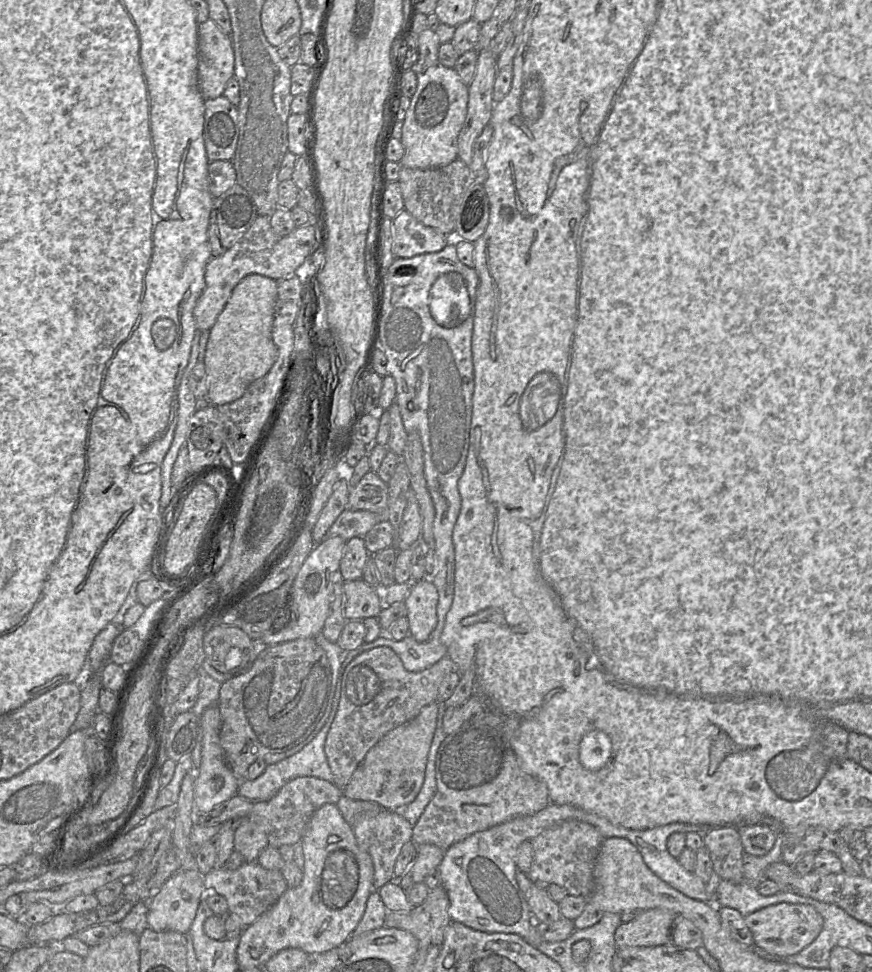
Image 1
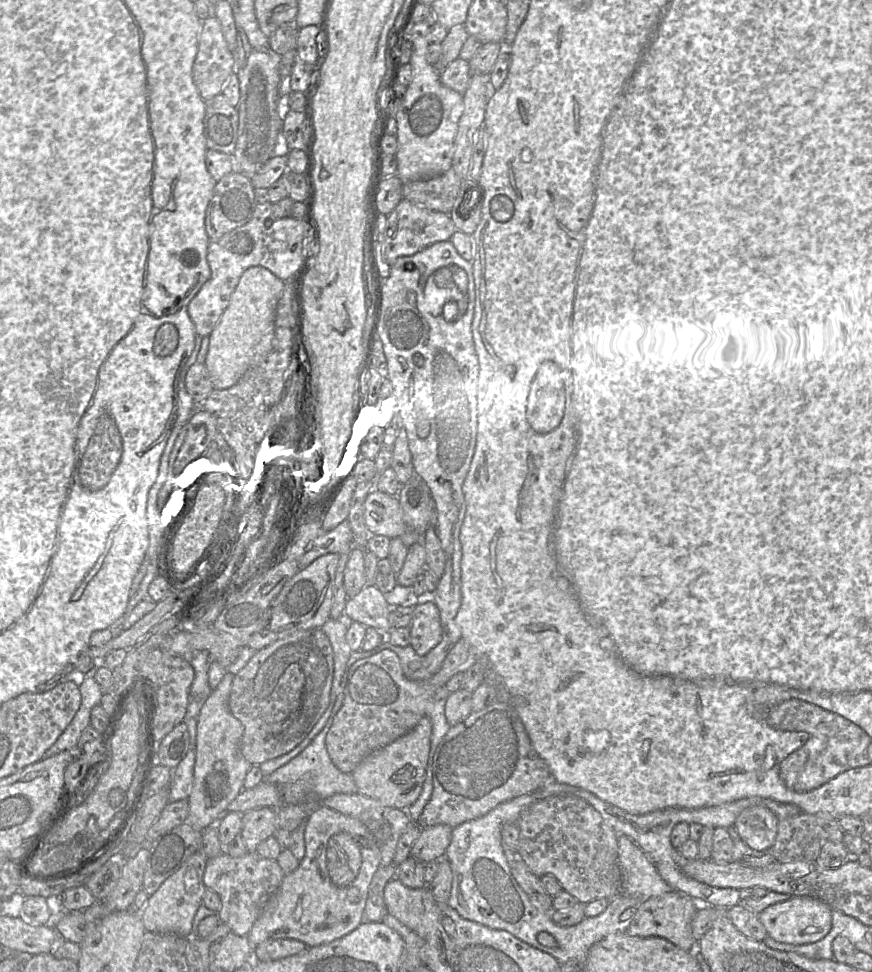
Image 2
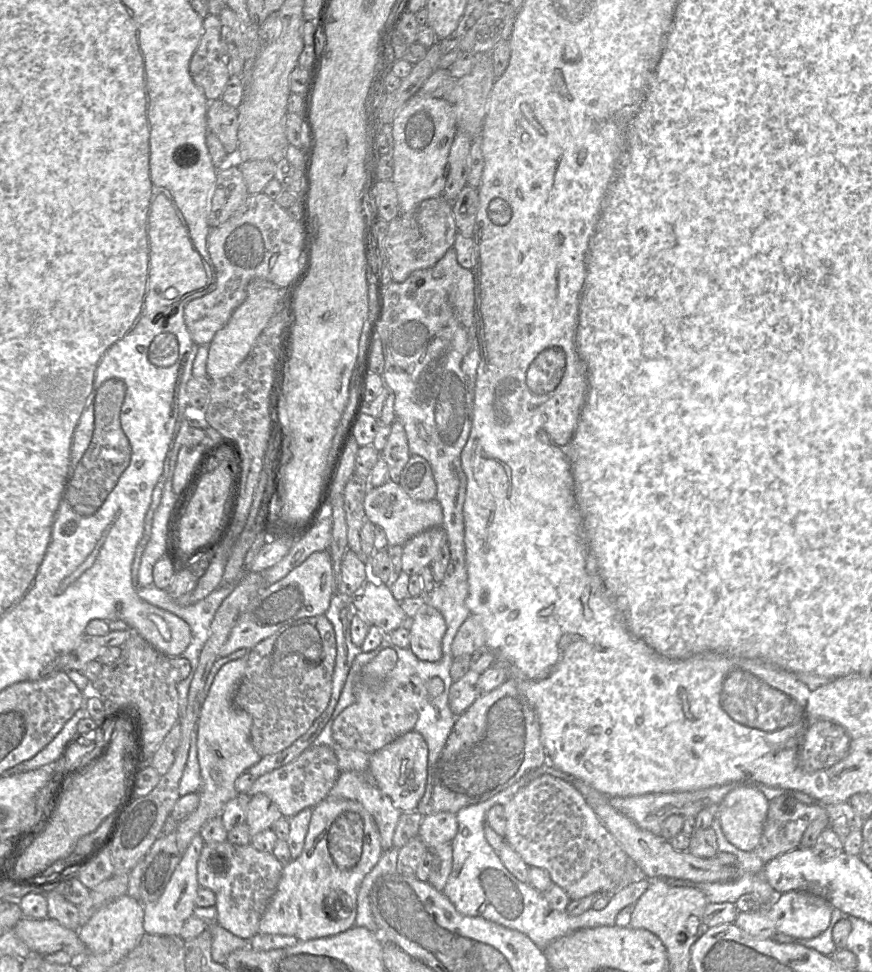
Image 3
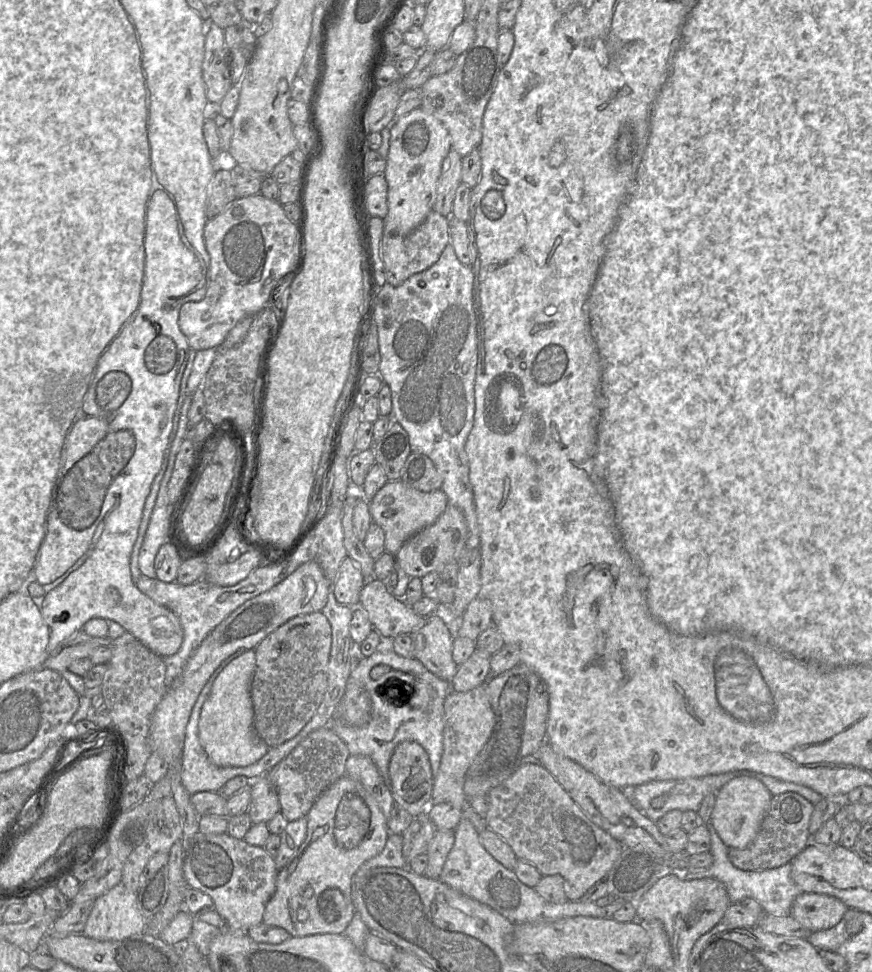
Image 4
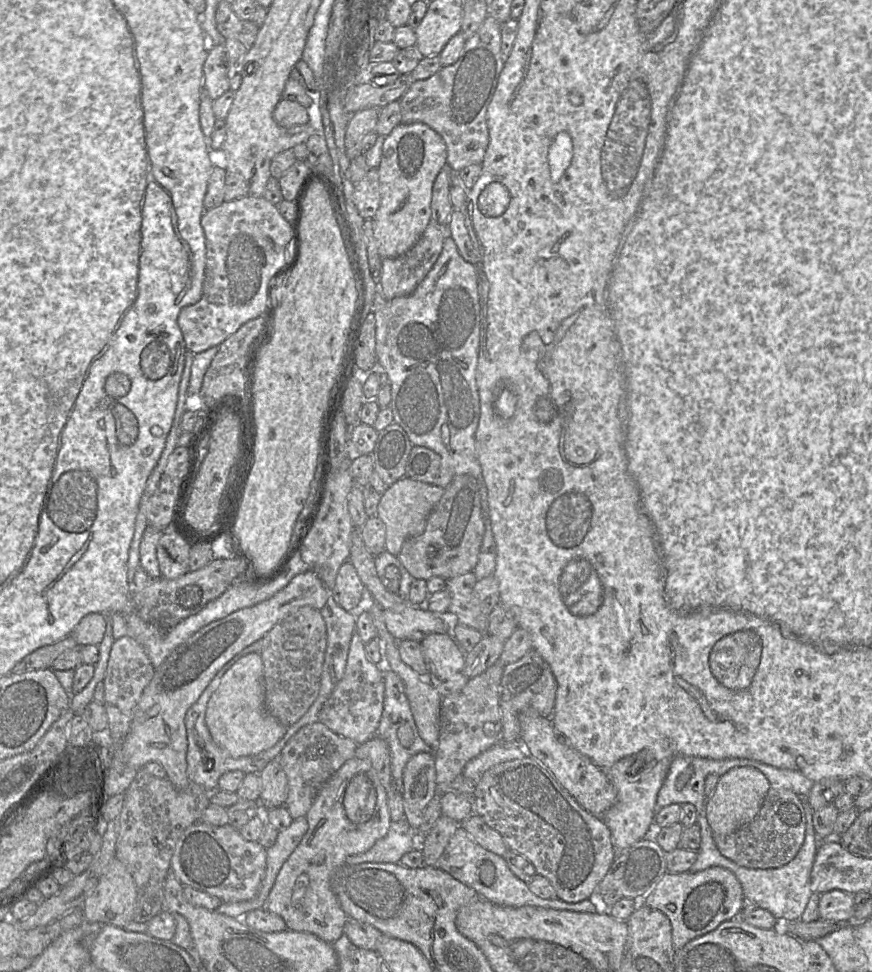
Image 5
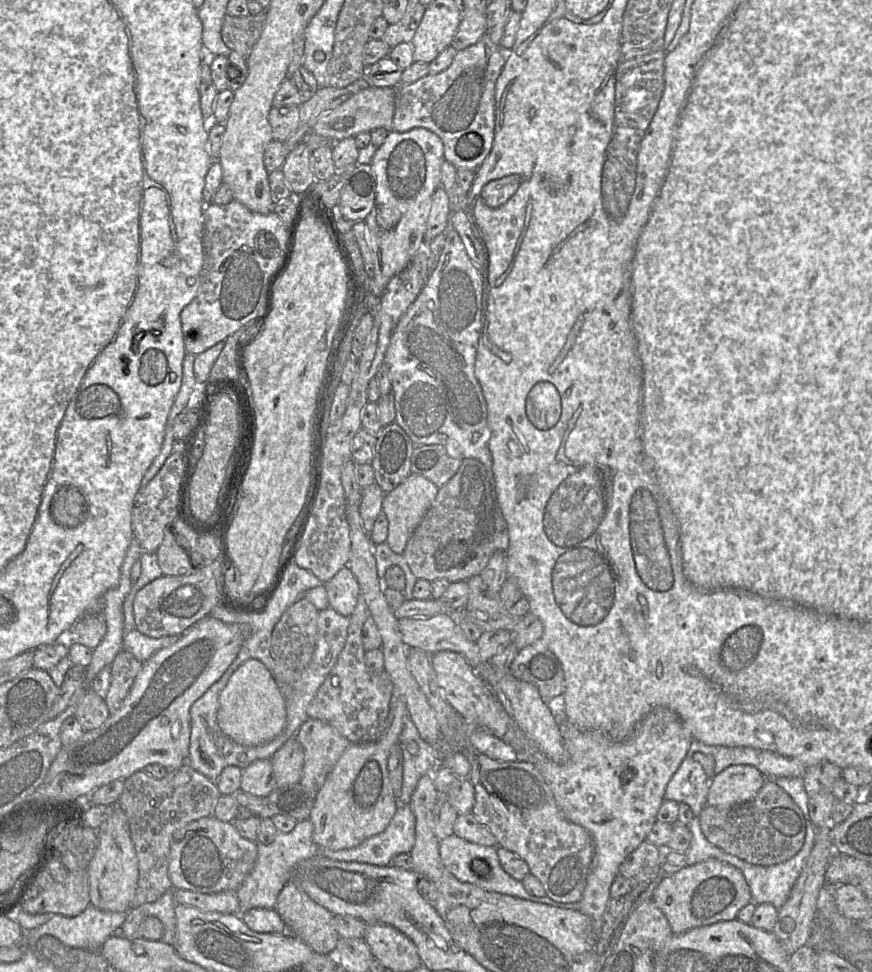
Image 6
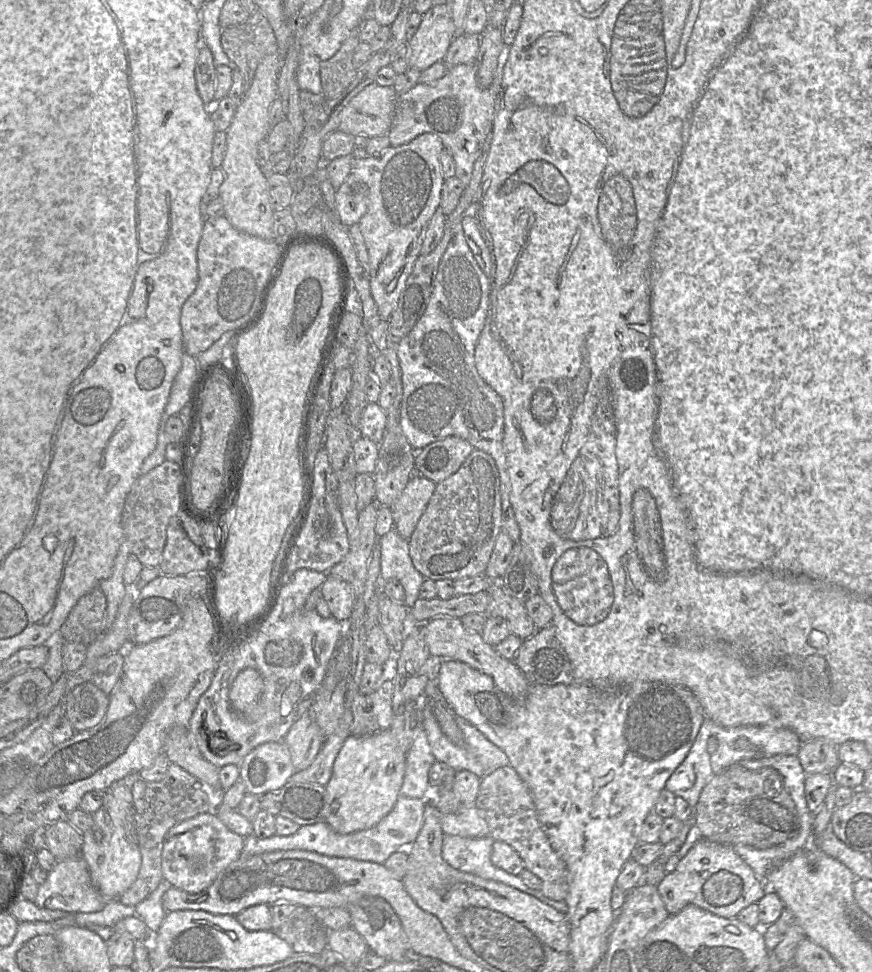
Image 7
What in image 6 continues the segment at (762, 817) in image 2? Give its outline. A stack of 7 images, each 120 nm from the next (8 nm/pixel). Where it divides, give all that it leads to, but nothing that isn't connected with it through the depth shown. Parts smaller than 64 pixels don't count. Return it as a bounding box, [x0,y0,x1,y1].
[706,765,766,808]

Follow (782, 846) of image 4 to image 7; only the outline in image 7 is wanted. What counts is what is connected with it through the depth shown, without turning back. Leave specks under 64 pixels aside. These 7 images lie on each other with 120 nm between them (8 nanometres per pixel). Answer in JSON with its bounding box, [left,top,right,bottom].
[694,764,800,849]

